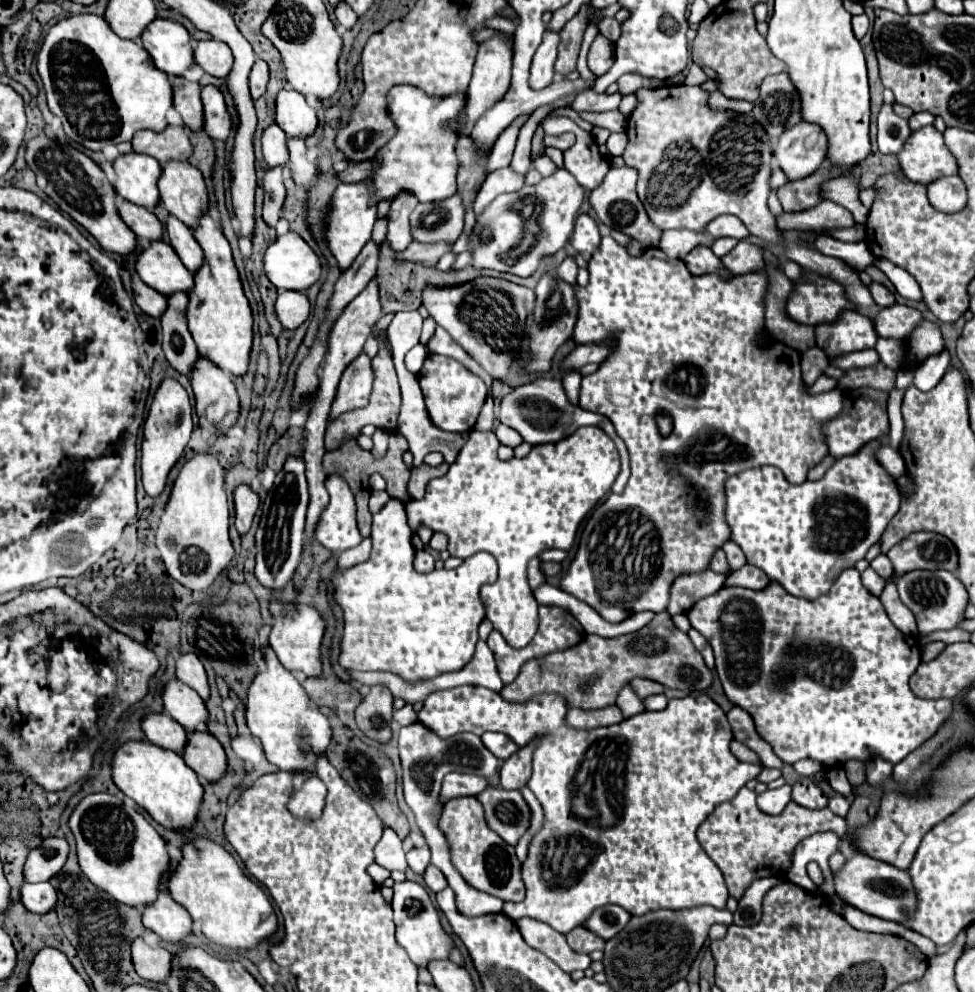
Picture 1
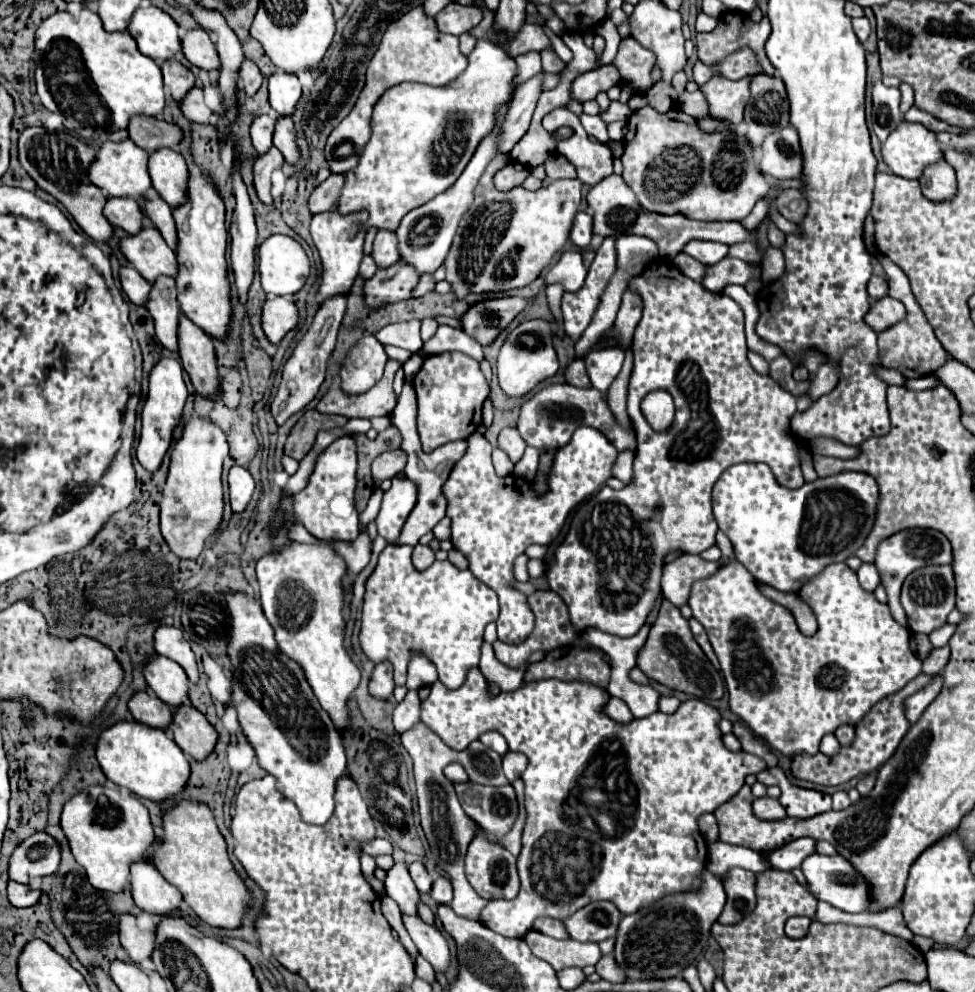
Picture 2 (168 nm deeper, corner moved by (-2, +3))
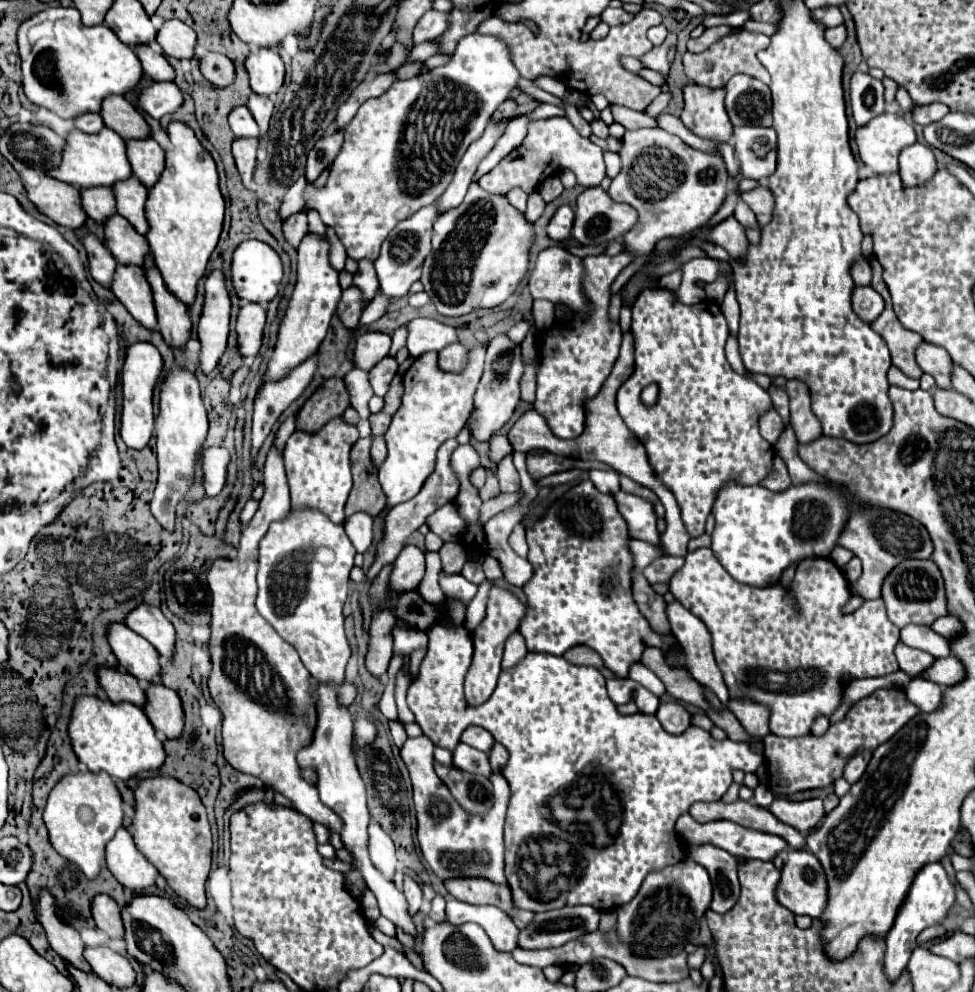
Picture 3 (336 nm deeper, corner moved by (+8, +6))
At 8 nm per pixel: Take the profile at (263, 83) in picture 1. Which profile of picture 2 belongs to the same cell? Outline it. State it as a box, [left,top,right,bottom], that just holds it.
[240,60,262,96]

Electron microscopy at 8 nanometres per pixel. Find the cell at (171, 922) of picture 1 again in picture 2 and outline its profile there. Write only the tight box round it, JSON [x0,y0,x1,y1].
[130,860,182,916]

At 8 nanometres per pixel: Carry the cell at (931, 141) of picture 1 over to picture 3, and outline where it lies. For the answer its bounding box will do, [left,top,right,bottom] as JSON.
[856,113,916,175]

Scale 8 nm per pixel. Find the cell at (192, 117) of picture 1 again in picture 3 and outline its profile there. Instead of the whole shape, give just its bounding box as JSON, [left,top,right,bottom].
[134,45,176,81]

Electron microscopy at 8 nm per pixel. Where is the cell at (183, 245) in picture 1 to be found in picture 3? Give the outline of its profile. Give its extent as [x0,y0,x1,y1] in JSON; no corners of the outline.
[112,175,148,235]

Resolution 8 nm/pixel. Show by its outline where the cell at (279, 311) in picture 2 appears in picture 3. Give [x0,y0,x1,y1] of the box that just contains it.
[236,301,266,357]

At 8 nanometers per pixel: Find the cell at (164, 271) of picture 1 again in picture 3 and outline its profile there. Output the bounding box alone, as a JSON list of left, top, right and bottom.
[104,215,150,267]

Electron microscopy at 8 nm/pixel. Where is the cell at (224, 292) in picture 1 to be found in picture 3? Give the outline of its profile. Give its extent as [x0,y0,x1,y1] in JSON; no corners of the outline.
[146,121,224,307]

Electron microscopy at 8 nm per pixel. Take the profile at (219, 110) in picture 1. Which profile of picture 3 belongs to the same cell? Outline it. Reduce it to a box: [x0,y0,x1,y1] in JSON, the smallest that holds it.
[140,83,184,119]

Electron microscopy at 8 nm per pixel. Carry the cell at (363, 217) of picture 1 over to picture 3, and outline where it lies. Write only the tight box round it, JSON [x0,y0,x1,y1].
[262,233,342,383]

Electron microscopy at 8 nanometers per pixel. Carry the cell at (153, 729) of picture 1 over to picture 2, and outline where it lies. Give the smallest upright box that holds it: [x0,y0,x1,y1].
[128,692,172,728]

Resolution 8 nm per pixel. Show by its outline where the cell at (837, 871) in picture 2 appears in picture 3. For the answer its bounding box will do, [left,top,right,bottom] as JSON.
[776,849,828,917]

